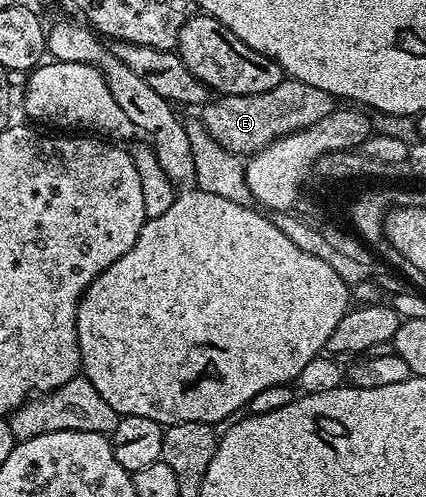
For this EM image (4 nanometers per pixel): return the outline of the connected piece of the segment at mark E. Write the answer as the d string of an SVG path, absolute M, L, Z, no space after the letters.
M285 77L274 89L266 89L266 93L250 93L249 95L222 95L209 98L203 107L199 108L198 118L200 124L207 129L210 137L222 149L241 157L251 157L257 151L268 146L282 135L292 134L294 131L304 130L322 117L329 116L330 112L338 107L336 96L326 93L326 89L314 89L314 85L306 85L306 81L298 81Z

